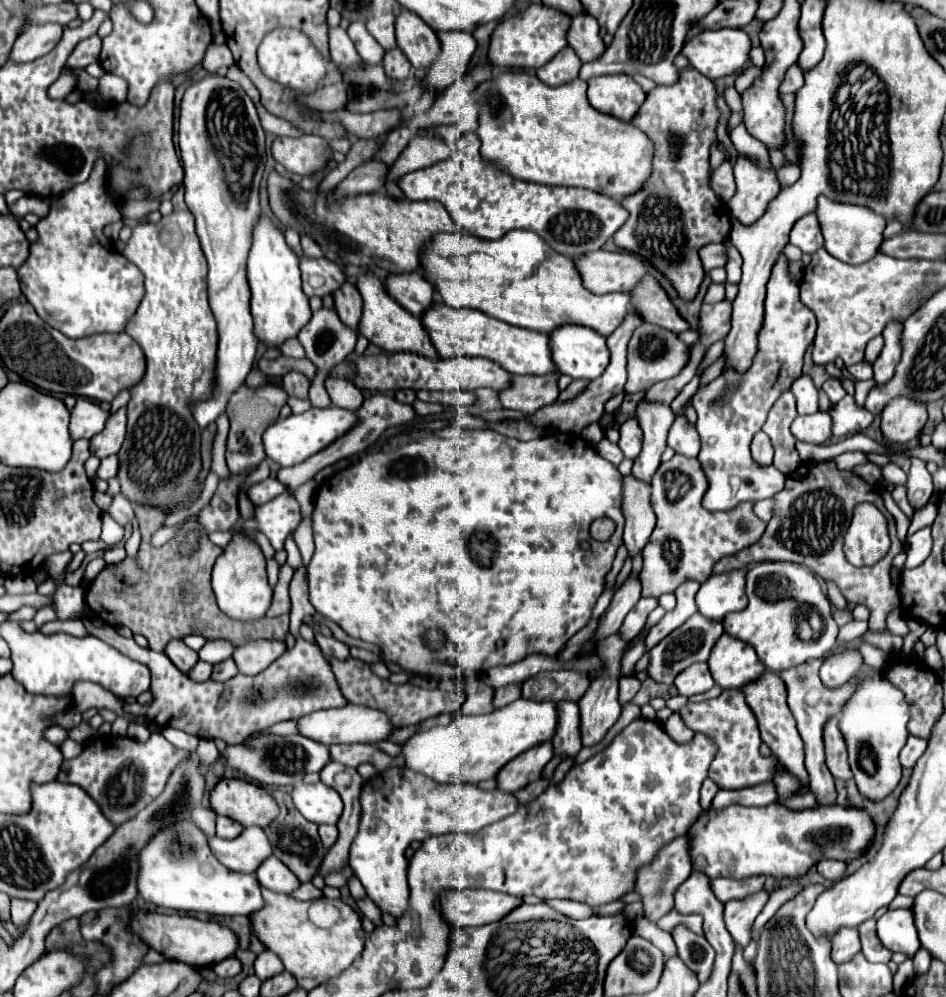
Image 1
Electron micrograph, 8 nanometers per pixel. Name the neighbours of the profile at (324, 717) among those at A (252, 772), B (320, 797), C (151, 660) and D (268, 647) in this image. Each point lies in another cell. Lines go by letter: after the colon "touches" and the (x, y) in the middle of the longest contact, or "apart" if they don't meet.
A: touches (313, 739)
B: apart
C: touches (322, 709)
D: apart

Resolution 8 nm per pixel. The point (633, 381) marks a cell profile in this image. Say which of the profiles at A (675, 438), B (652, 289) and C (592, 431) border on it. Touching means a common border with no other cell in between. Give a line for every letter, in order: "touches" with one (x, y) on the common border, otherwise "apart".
A: apart
B: touches (662, 326)
C: apart

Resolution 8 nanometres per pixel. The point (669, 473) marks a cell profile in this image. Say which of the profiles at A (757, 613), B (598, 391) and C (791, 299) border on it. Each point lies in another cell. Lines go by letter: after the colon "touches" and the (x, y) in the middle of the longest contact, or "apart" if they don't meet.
A: apart
B: apart
C: touches (705, 492)

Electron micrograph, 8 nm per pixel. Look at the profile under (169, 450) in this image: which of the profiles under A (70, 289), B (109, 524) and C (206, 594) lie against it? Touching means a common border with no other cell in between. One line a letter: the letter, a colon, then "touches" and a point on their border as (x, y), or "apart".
A: touches (143, 286)
B: apart
C: touches (153, 505)

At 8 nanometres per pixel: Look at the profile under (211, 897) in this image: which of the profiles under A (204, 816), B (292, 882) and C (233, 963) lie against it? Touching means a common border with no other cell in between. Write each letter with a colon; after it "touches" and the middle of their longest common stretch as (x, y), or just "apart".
A: touches (198, 827)
B: touches (258, 880)
C: apart

